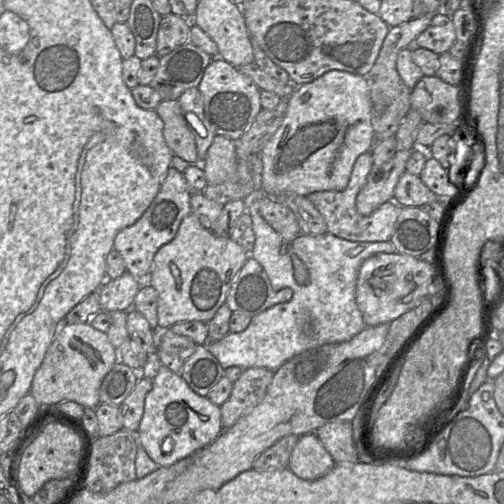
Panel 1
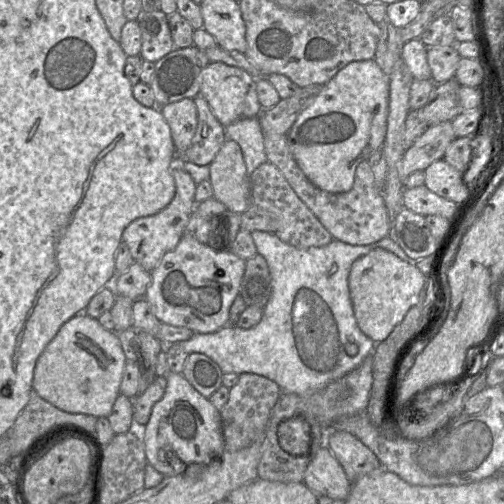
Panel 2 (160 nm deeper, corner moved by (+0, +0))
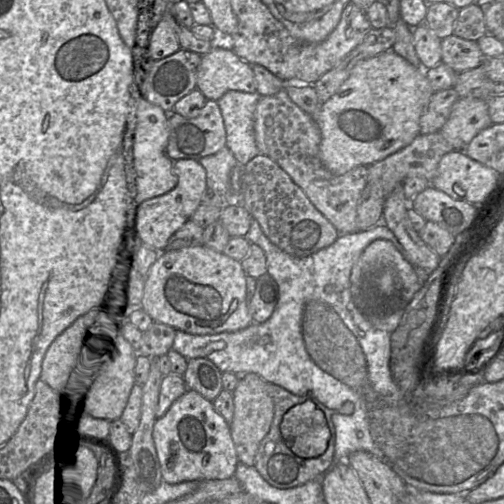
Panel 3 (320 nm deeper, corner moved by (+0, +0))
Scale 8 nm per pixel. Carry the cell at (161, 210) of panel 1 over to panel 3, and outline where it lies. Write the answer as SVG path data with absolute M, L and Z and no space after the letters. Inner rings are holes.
M195 160L174 161L173 172L178 177L177 186L170 192L150 199L136 214L132 233L138 238L142 249L148 249L158 254L166 250L171 237L189 220L202 202L202 196L207 190L206 171Z

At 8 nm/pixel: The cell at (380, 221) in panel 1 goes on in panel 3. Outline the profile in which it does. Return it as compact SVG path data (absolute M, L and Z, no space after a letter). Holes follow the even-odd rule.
M284 87L274 95L261 96L254 112L254 132L260 154L268 156L290 176L340 235L360 232L357 205L367 185L367 166L355 167L343 175L331 173L319 158L321 131L316 121L290 99Z

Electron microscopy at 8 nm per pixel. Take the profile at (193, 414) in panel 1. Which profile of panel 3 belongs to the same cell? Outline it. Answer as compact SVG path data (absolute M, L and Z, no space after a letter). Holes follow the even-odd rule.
M187 390L171 405L164 416L155 421L152 437L164 482L177 484L187 481L223 480L234 476L238 457L231 437L230 426L215 411L212 402L196 391Z

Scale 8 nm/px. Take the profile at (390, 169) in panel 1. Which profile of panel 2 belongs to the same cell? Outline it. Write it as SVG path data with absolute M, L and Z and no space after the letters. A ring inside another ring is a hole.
M451 121L429 125L413 145L406 149L402 160L399 162L399 177L403 184L413 172L417 170L425 171L425 169L434 161L443 159L447 147L455 138L456 135Z

